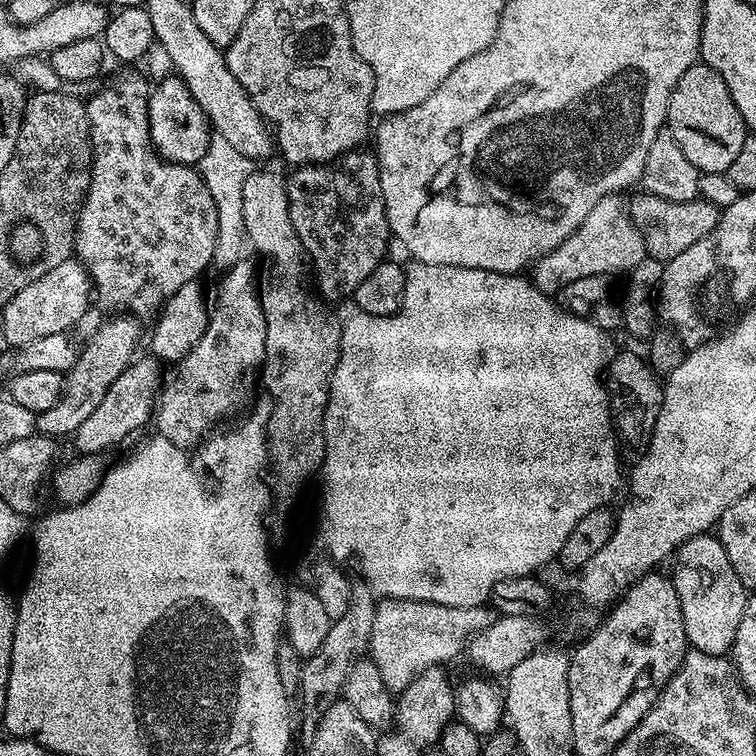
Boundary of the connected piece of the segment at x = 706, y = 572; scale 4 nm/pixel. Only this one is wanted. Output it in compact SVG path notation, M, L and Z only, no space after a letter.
M705 534L690 538L676 549L675 560L670 579L680 599L689 645L697 652L714 656L731 653L749 593L738 574L734 574L734 566L730 566L730 558L726 558L719 535Z

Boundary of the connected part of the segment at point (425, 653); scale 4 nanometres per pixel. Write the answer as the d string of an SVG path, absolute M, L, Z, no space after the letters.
M396 600L396 612L388 616L388 608L382 607L380 603L377 605L376 611L380 613L380 616L374 618L376 628L371 628L368 652L382 676L382 682L386 682L391 692L394 694L404 692L413 678L424 672L425 667L446 664L446 661L457 659L462 654L462 651L456 648L456 632L452 632L456 624L452 624L452 620L456 620L456 612L464 612L466 609L466 607L440 606L437 603L418 602L417 600Z

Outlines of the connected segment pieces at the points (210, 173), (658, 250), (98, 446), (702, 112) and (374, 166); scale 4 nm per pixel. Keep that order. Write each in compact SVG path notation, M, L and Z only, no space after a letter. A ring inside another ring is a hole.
M213 135L206 154L202 154L198 165L200 177L206 182L206 188L214 197L214 206L218 210L218 242L216 243L215 263L231 266L241 259L243 248L246 248L246 237L243 226L242 186L254 170L253 161L248 160L226 142L226 138Z
M643 190L637 192L632 201L627 201L626 207L632 221L644 236L645 253L656 260L667 262L678 258L682 250L690 250L694 242L706 238L720 221L721 209L713 206L709 200L697 198L690 202L670 202Z
M137 358L132 365L114 381L114 386L106 390L106 398L94 409L94 414L78 426L74 434L76 452L80 454L104 454L107 448L120 444L131 432L136 432L144 423L151 421L154 409L162 387L162 364L155 358ZM161 368L161 372L160 372Z
M703 62L692 64L678 78L668 103L666 128L674 134L678 146L682 146L682 154L702 174L727 172L738 150L742 150L742 142L750 135L738 106L734 106L734 98L730 98L730 90L726 90L726 82Z
M375 151L345 152L339 160L323 164L301 164L292 177L287 177L290 220L301 245L312 261L314 284L325 301L344 300L362 286L362 282L378 265L385 263L390 241L388 215L380 181L380 161Z

